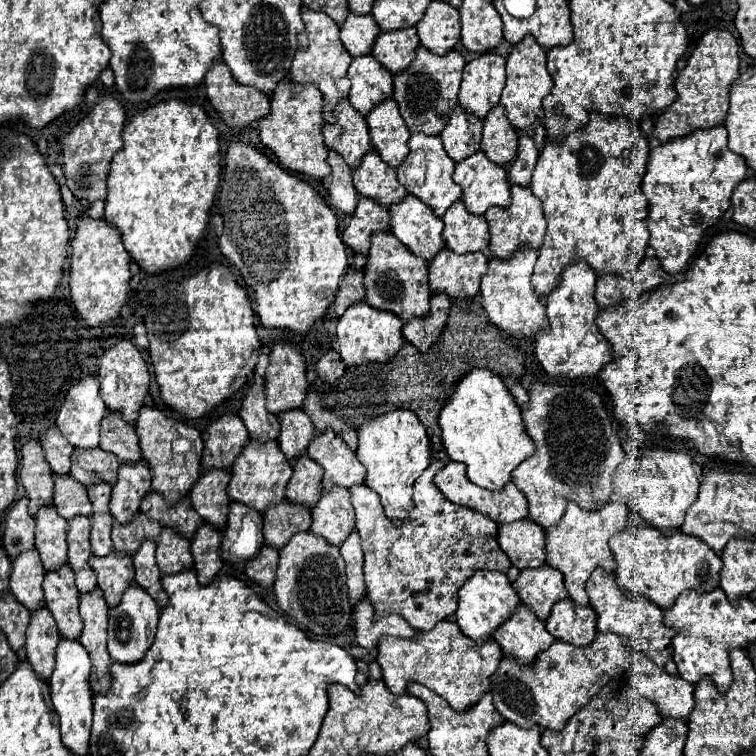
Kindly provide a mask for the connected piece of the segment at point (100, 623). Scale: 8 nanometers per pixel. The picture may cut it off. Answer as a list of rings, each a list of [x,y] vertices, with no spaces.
[[[99,587],[93,593],[81,595],[81,617],[85,623],[81,643],[89,653],[91,659],[91,675],[89,675],[89,687],[93,695],[107,693],[107,687],[111,687],[111,655],[107,651],[107,603],[103,599],[103,591]]]

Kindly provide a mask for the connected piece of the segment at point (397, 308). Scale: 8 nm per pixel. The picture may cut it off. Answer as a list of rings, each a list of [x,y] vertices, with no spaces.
[[[375,233],[371,237],[371,251],[363,269],[367,303],[371,307],[397,315],[403,323],[413,317],[423,317],[429,311],[429,283],[427,283],[427,261],[415,257],[393,233]]]

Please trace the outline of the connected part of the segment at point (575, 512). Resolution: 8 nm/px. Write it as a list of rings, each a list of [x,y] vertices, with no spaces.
[[[609,501],[607,505],[603,505],[597,511],[583,511],[577,503],[567,503],[567,509],[565,509],[561,521],[547,533],[547,565],[563,573],[567,593],[577,607],[587,605],[585,583],[589,581],[591,573],[597,567],[605,569],[607,573],[615,573],[618,586],[631,593],[633,598],[643,596],[633,589],[631,571],[621,571],[617,577],[617,563],[615,570],[615,559],[613,559],[613,553],[609,551],[609,545],[607,545],[609,537],[613,537],[615,533],[625,529],[627,513],[629,513],[629,509],[621,501],[615,501],[615,503]]]

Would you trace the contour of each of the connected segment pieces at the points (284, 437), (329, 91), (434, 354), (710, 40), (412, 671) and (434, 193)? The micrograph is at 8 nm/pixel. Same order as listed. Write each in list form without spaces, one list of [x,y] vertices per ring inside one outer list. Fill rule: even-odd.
[[[287,411],[279,415],[281,433],[279,433],[279,447],[285,453],[287,461],[293,463],[299,455],[307,453],[307,443],[315,437],[315,427],[305,411]]]
[[[303,9],[301,17],[303,17],[305,33],[307,33],[307,39],[309,39],[309,49],[299,49],[295,53],[295,59],[293,59],[293,65],[291,65],[291,71],[289,71],[289,81],[291,83],[301,83],[301,85],[309,85],[309,83],[317,85],[319,91],[323,93],[323,101],[325,101],[325,109],[323,109],[325,121],[333,123],[337,103],[343,101],[349,95],[347,69],[351,65],[351,55],[343,47],[343,43],[339,39],[339,27],[335,25],[333,19],[329,19],[329,15]]]
[[[477,295],[475,299],[467,299],[467,301],[453,301],[451,305],[451,313],[449,313],[449,323],[445,327],[445,331],[439,337],[439,343],[435,343],[427,353],[419,353],[413,345],[405,345],[393,361],[389,363],[371,363],[365,367],[349,367],[345,369],[343,377],[339,379],[339,383],[335,385],[337,391],[337,405],[335,405],[335,413],[339,415],[339,419],[343,419],[343,423],[347,423],[347,427],[355,427],[355,431],[359,431],[359,423],[363,423],[365,417],[365,407],[379,407],[379,405],[391,405],[391,407],[403,407],[413,411],[419,421],[423,423],[423,427],[427,429],[427,435],[431,439],[431,443],[439,445],[439,449],[443,451],[441,445],[441,435],[439,435],[439,411],[443,409],[443,403],[447,403],[447,395],[451,395],[451,387],[463,379],[463,375],[467,375],[467,371],[471,371],[473,367],[483,367],[483,369],[491,369],[491,373],[499,375],[501,379],[505,379],[503,383],[507,387],[511,387],[515,381],[519,381],[523,377],[523,353],[517,351],[515,347],[509,345],[509,339],[503,335],[503,331],[495,329],[481,307],[481,297]]]
[[[725,29],[707,31],[693,49],[687,67],[679,71],[675,79],[677,101],[657,117],[653,135],[661,143],[667,143],[675,137],[685,137],[697,129],[723,125],[725,115],[729,111],[729,91],[737,79],[739,79],[739,45],[735,37]]]
[[[439,621],[431,631],[417,631],[415,639],[383,637],[377,655],[377,663],[383,669],[383,681],[393,695],[405,693],[407,683],[415,681],[443,697],[455,711],[473,707],[479,697],[491,691],[491,677],[501,659],[501,647],[493,639],[487,643],[475,643],[461,633],[457,623],[451,621]]]
[[[421,133],[419,135],[411,135],[409,147],[411,147],[409,155],[405,157],[401,167],[397,169],[399,183],[407,189],[407,193],[415,195],[425,205],[429,205],[437,217],[443,217],[445,211],[453,203],[457,203],[461,199],[461,187],[455,185],[455,181],[453,181],[455,163],[445,153],[441,137],[427,137],[427,135],[421,135]]]

